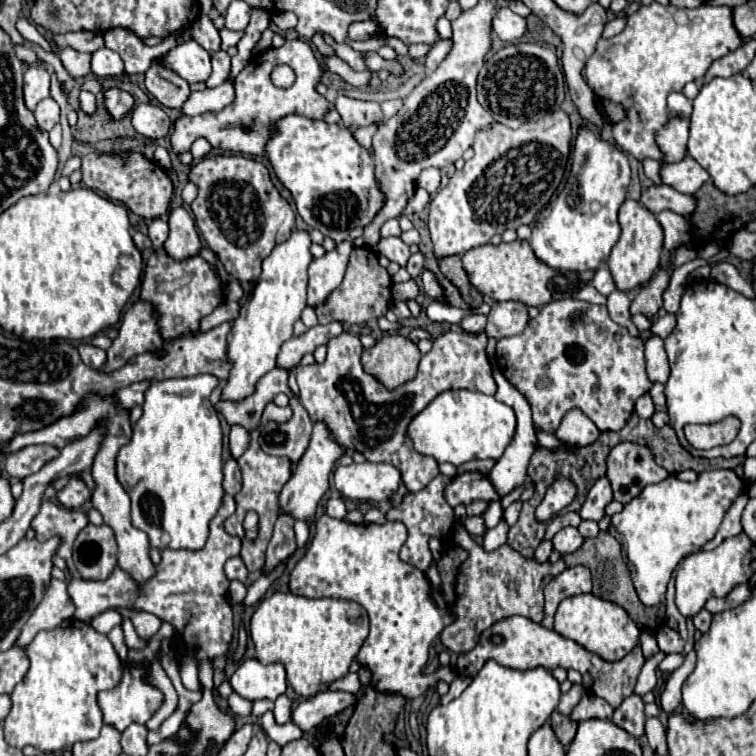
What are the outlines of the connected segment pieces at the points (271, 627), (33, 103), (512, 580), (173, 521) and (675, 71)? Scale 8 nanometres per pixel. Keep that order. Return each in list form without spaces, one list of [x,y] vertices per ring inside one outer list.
[[[273,593],[271,597],[263,599],[259,607],[255,609],[251,617],[249,627],[251,639],[257,649],[257,659],[263,665],[269,665],[269,661],[281,661],[281,665],[287,671],[287,681],[301,697],[315,697],[321,691],[327,691],[327,687],[339,679],[343,679],[349,673],[349,667],[353,659],[357,657],[363,641],[369,635],[369,617],[361,605],[355,601],[343,601],[343,599],[307,599],[293,593]]]
[[[31,65],[25,71],[23,97],[25,97],[25,105],[29,111],[33,111],[41,99],[49,97],[49,73],[41,69],[39,65]]]
[[[459,527],[453,535],[455,545],[463,547],[469,551],[469,559],[463,561],[457,573],[457,583],[455,583],[455,623],[447,625],[441,631],[441,641],[449,651],[461,651],[469,653],[477,641],[479,635],[489,629],[495,621],[507,619],[511,615],[521,615],[527,617],[535,623],[541,623],[543,619],[543,579],[545,583],[551,579],[551,575],[561,573],[567,569],[567,563],[563,557],[559,557],[553,565],[559,563],[559,569],[553,569],[553,565],[539,567],[533,559],[521,557],[515,549],[509,545],[501,545],[493,553],[485,553],[481,545],[477,545],[471,535]]]
[[[199,375],[199,377],[185,377],[185,379],[165,379],[165,381],[153,381],[151,387],[145,393],[145,403],[143,403],[143,417],[137,421],[137,425],[133,427],[133,437],[131,443],[123,445],[119,449],[117,455],[117,479],[123,485],[123,489],[127,491],[127,495],[131,497],[131,523],[145,531],[149,535],[149,543],[155,549],[161,549],[161,537],[167,533],[169,535],[169,549],[201,549],[207,541],[209,535],[209,523],[211,519],[217,515],[219,507],[223,505],[223,461],[221,461],[221,451],[223,451],[223,433],[221,433],[221,425],[219,425],[219,417],[217,411],[213,409],[213,405],[209,403],[209,395],[211,391],[217,387],[217,379],[213,375]]]
[[[661,3],[641,7],[627,19],[619,35],[601,39],[597,51],[587,61],[585,79],[595,95],[625,107],[627,117],[613,125],[613,137],[623,151],[639,161],[645,157],[661,159],[661,151],[655,145],[655,131],[667,121],[667,95],[681,91],[687,81],[701,79],[715,59],[743,45],[743,37],[733,23],[731,7],[701,5],[683,9],[683,21],[677,19],[679,13],[677,7]]]

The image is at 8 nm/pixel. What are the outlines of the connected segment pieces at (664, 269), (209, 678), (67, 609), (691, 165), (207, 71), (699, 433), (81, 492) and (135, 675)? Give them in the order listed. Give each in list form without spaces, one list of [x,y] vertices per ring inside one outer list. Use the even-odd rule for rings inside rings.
[[[673,249],[673,251],[667,253],[667,259],[661,263],[661,267],[659,267],[659,271],[655,273],[653,281],[649,281],[647,287],[641,287],[641,289],[635,293],[635,297],[633,297],[633,301],[631,301],[631,307],[629,307],[631,315],[641,313],[641,315],[645,315],[645,317],[653,317],[653,315],[657,315],[657,311],[663,307],[663,293],[665,293],[665,289],[669,287],[669,279],[671,279],[671,275],[673,275],[673,261],[671,261],[671,259],[673,259],[675,251],[677,251],[677,249]]]
[[[205,659],[205,663],[199,667],[199,681],[205,689],[213,691],[213,663],[209,659]]]
[[[53,579],[49,584],[49,589],[45,591],[43,601],[37,605],[29,621],[23,625],[21,635],[15,641],[15,645],[25,649],[39,631],[57,627],[61,621],[71,619],[73,613],[75,613],[75,605],[71,597],[67,595],[67,583]]]
[[[691,157],[685,161],[661,167],[661,177],[665,185],[677,189],[679,193],[697,193],[705,181],[709,181],[709,173]]]
[[[193,39],[179,43],[163,57],[163,65],[175,69],[187,83],[203,83],[211,75],[211,57]]]
[[[725,417],[719,423],[711,425],[685,425],[685,437],[695,449],[711,449],[733,441],[737,429],[739,429],[737,417]]]
[[[73,475],[67,485],[57,493],[57,499],[63,507],[67,509],[79,509],[87,499],[89,499],[89,487],[85,485],[83,479],[79,479],[77,475]]]
[[[141,663],[141,665],[127,665],[123,667],[123,673],[121,673],[121,681],[117,683],[117,687],[109,689],[109,691],[101,691],[97,695],[97,703],[99,703],[99,709],[103,713],[103,723],[105,725],[111,725],[115,727],[117,731],[125,731],[131,723],[147,723],[153,713],[163,705],[163,693],[153,687],[149,681],[147,681],[147,665]]]

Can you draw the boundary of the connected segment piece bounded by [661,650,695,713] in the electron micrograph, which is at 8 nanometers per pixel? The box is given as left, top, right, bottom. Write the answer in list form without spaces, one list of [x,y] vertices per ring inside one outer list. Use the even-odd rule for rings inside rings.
[[[695,650],[689,651],[685,655],[683,665],[669,675],[667,687],[665,687],[663,695],[661,695],[661,709],[663,711],[673,713],[673,711],[677,711],[681,707],[681,685],[683,685],[683,681],[687,679],[687,675],[693,669],[695,669]]]

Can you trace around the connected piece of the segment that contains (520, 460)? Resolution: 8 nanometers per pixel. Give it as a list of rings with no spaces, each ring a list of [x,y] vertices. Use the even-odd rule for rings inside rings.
[[[499,369],[493,371],[493,377],[495,377],[495,383],[497,383],[497,393],[495,393],[495,399],[505,403],[505,405],[511,405],[515,415],[517,415],[517,431],[515,431],[515,439],[513,443],[509,445],[509,449],[505,449],[503,457],[497,459],[497,463],[493,465],[493,469],[487,473],[489,481],[493,483],[493,487],[497,489],[497,493],[503,497],[507,495],[515,485],[523,483],[525,481],[525,475],[527,475],[527,465],[529,465],[529,459],[535,451],[535,445],[537,445],[537,435],[535,435],[535,429],[533,429],[533,423],[531,423],[531,407],[527,403],[527,399],[503,377],[503,373]]]

